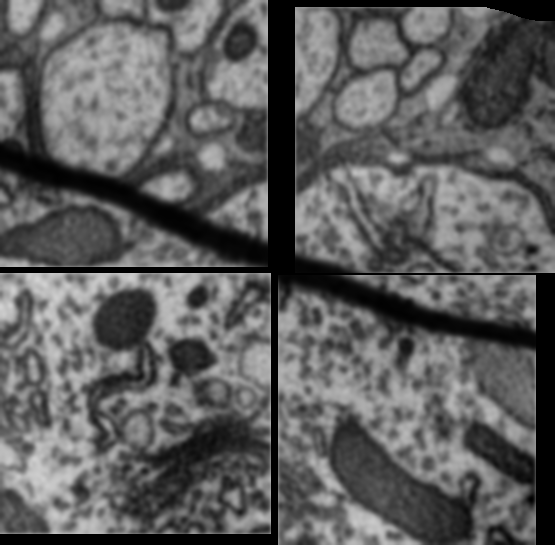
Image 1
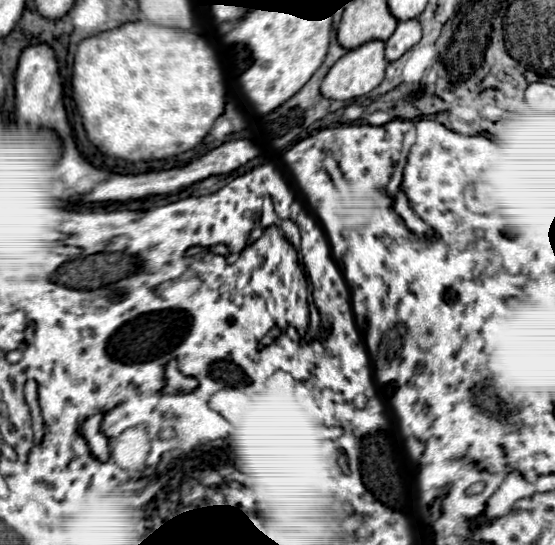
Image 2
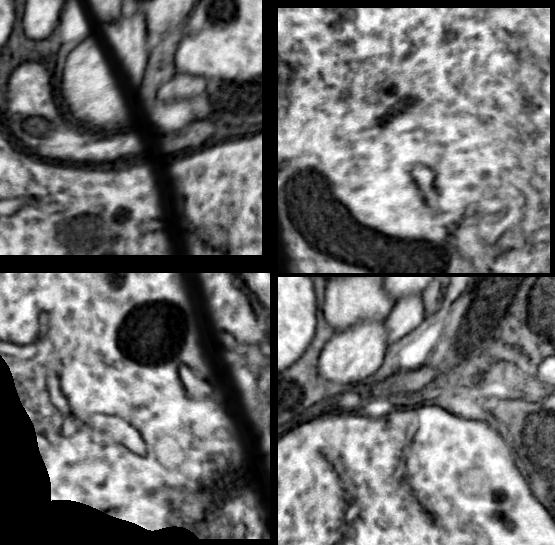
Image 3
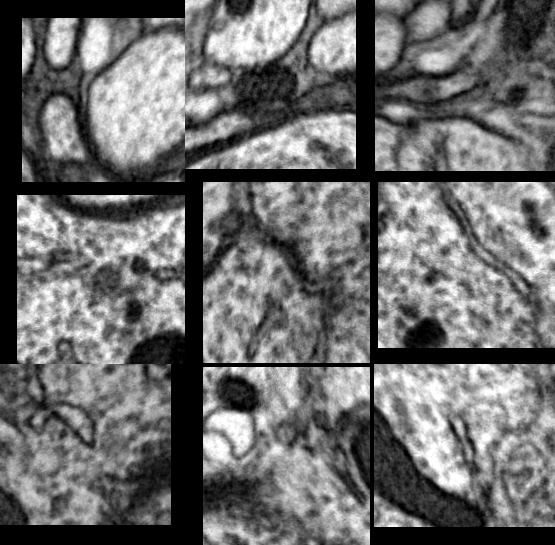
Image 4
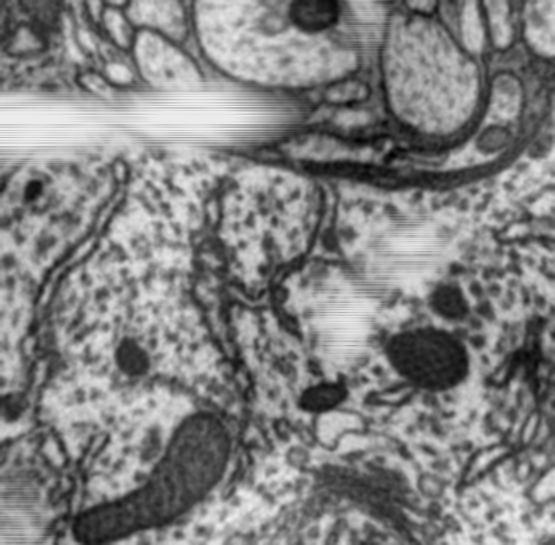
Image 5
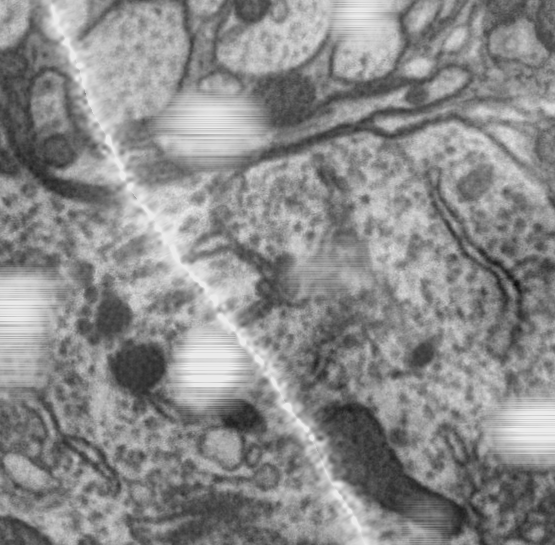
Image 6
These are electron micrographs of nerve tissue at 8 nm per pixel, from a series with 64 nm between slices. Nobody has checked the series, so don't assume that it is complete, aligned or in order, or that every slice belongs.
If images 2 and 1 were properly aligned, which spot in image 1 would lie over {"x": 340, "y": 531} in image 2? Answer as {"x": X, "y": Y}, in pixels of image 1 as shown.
{"x": 311, "y": 512}

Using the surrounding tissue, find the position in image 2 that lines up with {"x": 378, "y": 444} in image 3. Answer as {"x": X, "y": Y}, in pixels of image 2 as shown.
{"x": 376, "y": 154}

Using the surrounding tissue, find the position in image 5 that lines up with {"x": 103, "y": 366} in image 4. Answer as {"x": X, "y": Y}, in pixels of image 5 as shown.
{"x": 462, "y": 396}

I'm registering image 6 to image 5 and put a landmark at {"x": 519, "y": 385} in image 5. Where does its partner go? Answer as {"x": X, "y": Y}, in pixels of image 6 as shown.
{"x": 61, "y": 389}

